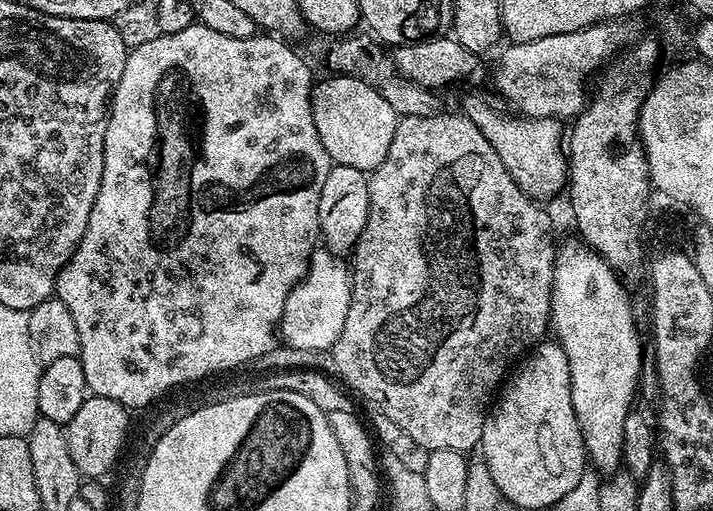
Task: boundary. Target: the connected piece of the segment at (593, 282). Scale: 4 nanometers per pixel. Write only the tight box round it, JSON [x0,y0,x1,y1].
[551,242,644,474]

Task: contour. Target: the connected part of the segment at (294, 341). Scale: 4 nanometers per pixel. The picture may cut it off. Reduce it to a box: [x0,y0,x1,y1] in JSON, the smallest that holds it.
[278,250,352,353]

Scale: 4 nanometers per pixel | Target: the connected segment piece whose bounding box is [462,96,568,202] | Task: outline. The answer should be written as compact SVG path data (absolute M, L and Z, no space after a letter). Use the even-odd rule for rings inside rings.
M480 96L466 97L462 112L469 116L474 126L480 128L480 133L488 139L490 146L494 146L498 158L502 158L502 166L506 166L510 178L514 178L514 182L533 201L545 202L559 188L561 191L568 177L568 162L565 141L560 141L561 121L557 117L523 114L503 116Z

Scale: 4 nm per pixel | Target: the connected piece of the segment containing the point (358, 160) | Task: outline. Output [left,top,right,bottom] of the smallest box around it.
[312,74,397,174]

